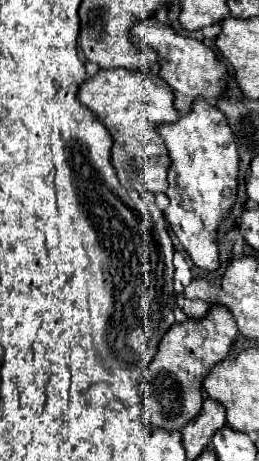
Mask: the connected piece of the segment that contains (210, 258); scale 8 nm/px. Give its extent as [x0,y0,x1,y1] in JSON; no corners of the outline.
[156,98,238,270]

